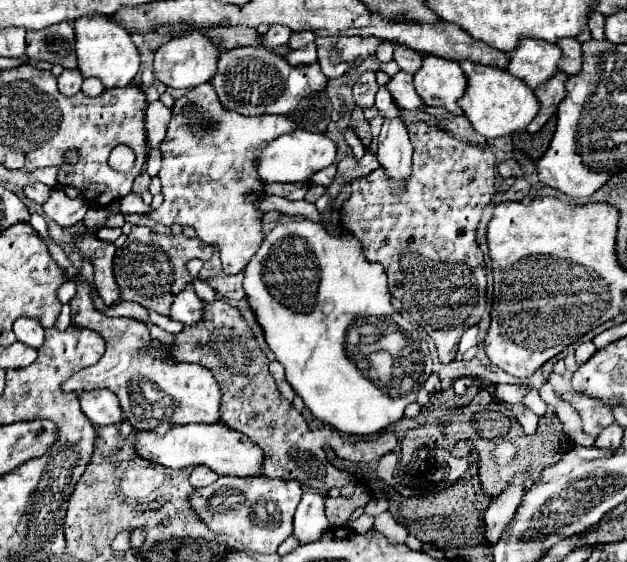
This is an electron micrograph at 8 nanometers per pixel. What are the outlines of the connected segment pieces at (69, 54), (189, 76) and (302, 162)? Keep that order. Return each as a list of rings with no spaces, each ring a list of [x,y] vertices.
[[[61,22],[43,30],[29,30],[25,58],[47,60],[51,64],[61,64],[63,68],[77,68],[73,26]]]
[[[189,32],[187,36],[177,36],[177,38],[169,40],[167,44],[163,44],[155,52],[153,74],[165,86],[171,86],[171,88],[195,88],[195,86],[199,86],[203,82],[209,82],[213,78],[219,54],[221,54],[221,50],[209,38],[201,36],[199,32]]]
[[[303,128],[297,132],[281,134],[277,140],[269,142],[257,154],[257,172],[263,182],[307,182],[315,172],[327,168],[335,160],[335,142],[323,134],[313,134]]]

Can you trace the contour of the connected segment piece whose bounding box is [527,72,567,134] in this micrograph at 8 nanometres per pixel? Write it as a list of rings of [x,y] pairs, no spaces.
[[[557,72],[557,76],[553,76],[553,80],[549,80],[549,84],[541,84],[541,88],[535,88],[535,96],[541,104],[537,116],[531,120],[527,132],[537,132],[555,112],[557,112],[557,106],[559,102],[565,98],[567,90],[565,90],[565,80],[567,80],[567,74],[565,72]]]

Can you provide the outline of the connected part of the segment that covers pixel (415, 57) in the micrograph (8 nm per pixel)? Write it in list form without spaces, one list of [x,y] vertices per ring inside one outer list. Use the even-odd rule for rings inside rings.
[[[395,46],[395,56],[393,60],[399,64],[399,68],[403,72],[409,72],[409,74],[415,74],[417,68],[421,68],[421,62],[423,62],[423,54],[419,54],[417,50],[411,50],[407,46]]]

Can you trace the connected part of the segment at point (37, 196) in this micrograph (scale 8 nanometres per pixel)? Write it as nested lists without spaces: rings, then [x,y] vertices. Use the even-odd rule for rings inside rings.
[[[33,182],[33,184],[27,184],[27,186],[23,188],[23,194],[25,194],[31,202],[35,202],[35,204],[43,204],[43,200],[49,198],[49,192],[51,192],[51,188],[45,186],[45,184],[41,184],[41,182]]]

